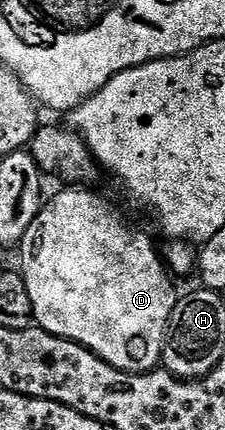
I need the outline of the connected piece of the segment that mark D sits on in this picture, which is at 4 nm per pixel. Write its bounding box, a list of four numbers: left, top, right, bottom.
[20,186,180,372]

